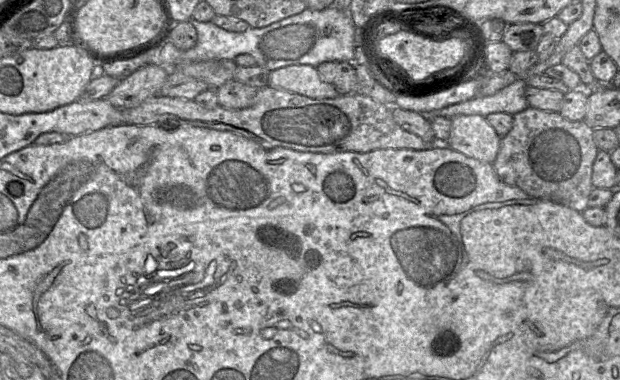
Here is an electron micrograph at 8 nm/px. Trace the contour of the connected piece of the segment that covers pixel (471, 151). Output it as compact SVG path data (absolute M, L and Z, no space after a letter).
M457 115L451 118L447 145L466 156L492 164L501 137L482 115Z

